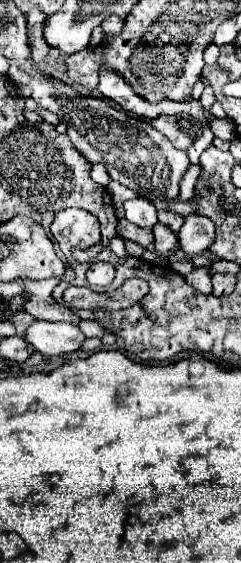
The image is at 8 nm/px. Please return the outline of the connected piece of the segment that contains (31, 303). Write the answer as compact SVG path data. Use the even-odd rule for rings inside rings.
M61 278L46 279L40 281L22 281L24 291L28 295L24 309L34 315L36 319L44 319L44 321L72 321L72 323L80 323L80 319L76 319L72 315L72 311L56 301L52 301L52 289L61 282Z

